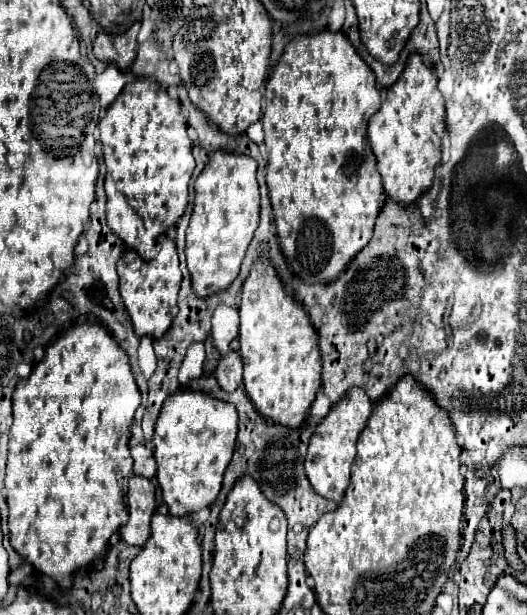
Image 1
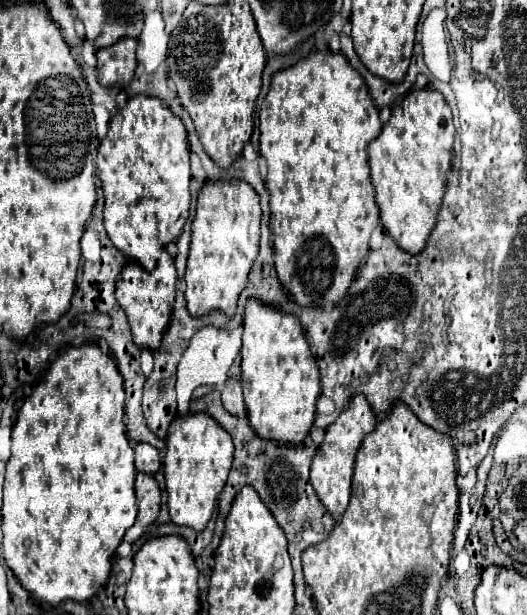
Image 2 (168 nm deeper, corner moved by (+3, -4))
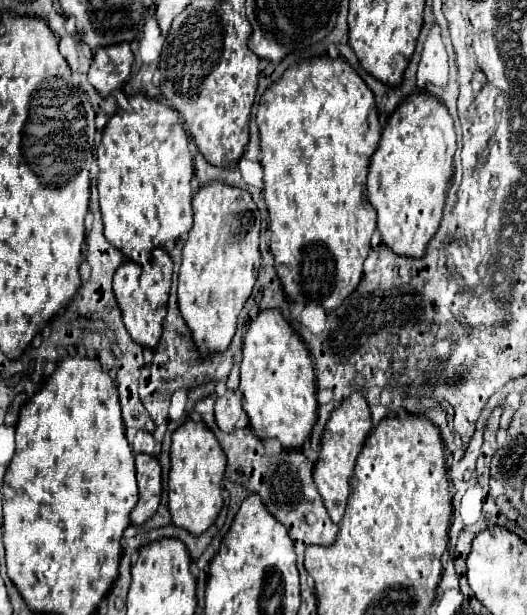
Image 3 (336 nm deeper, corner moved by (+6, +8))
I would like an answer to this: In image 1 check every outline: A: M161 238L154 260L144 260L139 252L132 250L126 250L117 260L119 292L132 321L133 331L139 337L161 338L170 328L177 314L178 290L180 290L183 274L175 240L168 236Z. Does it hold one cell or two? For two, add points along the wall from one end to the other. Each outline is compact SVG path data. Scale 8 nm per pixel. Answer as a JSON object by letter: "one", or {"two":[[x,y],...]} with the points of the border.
{"A":"one"}

